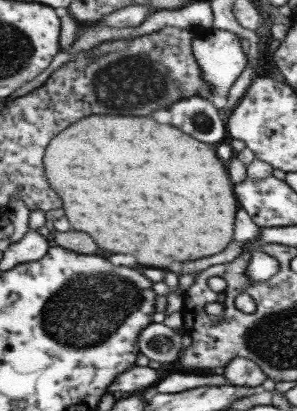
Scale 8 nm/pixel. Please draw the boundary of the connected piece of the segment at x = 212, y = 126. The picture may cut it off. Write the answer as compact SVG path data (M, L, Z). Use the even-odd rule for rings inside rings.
M189 96L182 98L166 108L170 112L170 126L176 126L184 134L206 142L206 144L220 144L224 138L225 118L206 98L199 96Z

